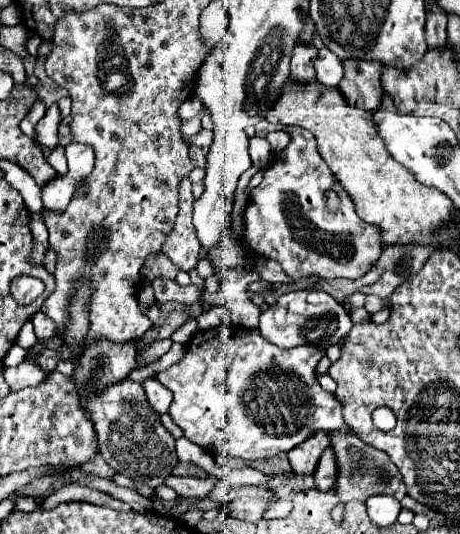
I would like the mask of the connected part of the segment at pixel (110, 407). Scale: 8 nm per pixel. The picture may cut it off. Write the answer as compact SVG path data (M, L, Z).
M129 377L123 383L113 383L101 393L89 393L89 413L95 423L97 437L101 441L103 459L125 477L131 477L135 483L143 483L153 477L169 477L173 467L179 463L175 453L175 439L161 425L159 415L149 407L141 383L131 381Z

